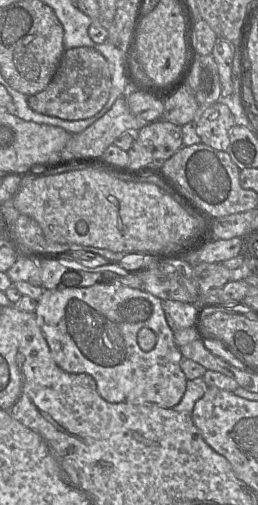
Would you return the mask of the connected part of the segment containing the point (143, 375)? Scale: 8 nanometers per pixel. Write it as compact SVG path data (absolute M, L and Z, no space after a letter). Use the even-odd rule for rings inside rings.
M102 282L82 288L44 289L34 313L57 365L68 373L92 376L106 401L153 403L167 409L181 401L188 381L180 367L183 356L166 321L162 300L156 296L143 289Z

